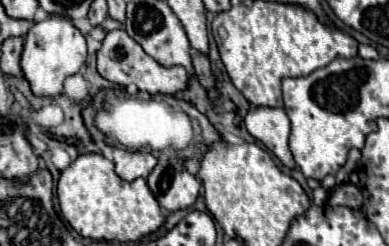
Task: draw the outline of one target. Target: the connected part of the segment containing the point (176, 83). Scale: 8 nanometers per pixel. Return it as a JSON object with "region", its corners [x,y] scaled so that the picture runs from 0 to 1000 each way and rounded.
{"region":[[[296,118],[296,126],[280,126],[270,142],[270,159],[260,175],[260,199],[249,207],[249,289],[275,329],[316,346],[316,354],[347,337],[357,370],[378,370],[383,386],[409,386],[409,378],[450,386],[450,378],[481,362],[481,346],[486,346],[486,297],[476,289],[476,272],[465,272],[465,264],[445,264],[445,272],[409,264],[316,118]]]}

